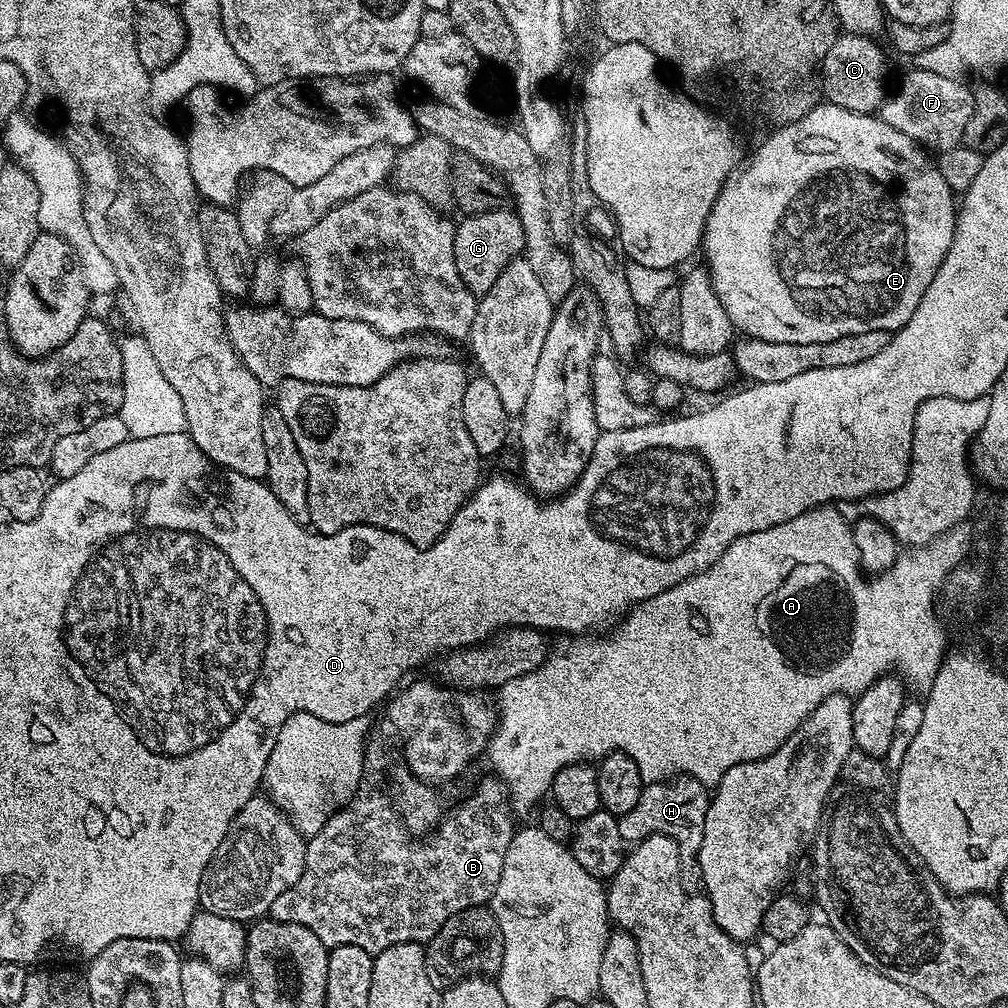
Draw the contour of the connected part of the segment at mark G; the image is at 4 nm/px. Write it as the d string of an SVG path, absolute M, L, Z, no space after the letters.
M497 210L495 212L468 214L463 217L464 221L459 221L456 224L456 233L454 234L454 262L458 266L458 274L462 278L462 282L466 282L466 286L478 298L490 290L490 286L498 278L498 274L504 268L506 261L524 252L524 231L520 225L520 220L517 218L515 211L504 211Z

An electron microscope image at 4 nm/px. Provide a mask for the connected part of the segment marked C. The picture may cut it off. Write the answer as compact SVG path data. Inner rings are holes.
M837 35L822 65L822 92L828 95L827 103L865 114L875 113L884 103L884 52L876 42L870 36Z

